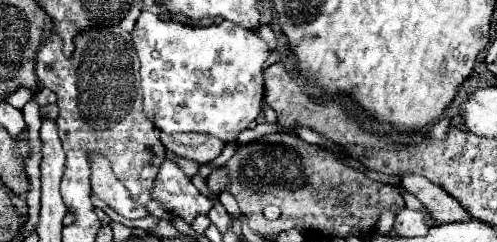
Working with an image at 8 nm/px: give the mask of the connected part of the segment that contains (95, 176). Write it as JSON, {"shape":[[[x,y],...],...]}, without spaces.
{"shape":[[[94,155],[90,161],[92,161],[92,191],[98,199],[102,199],[108,207],[112,207],[116,213],[128,219],[140,219],[148,215],[144,207],[130,199],[128,189],[116,179],[106,157]]]}

